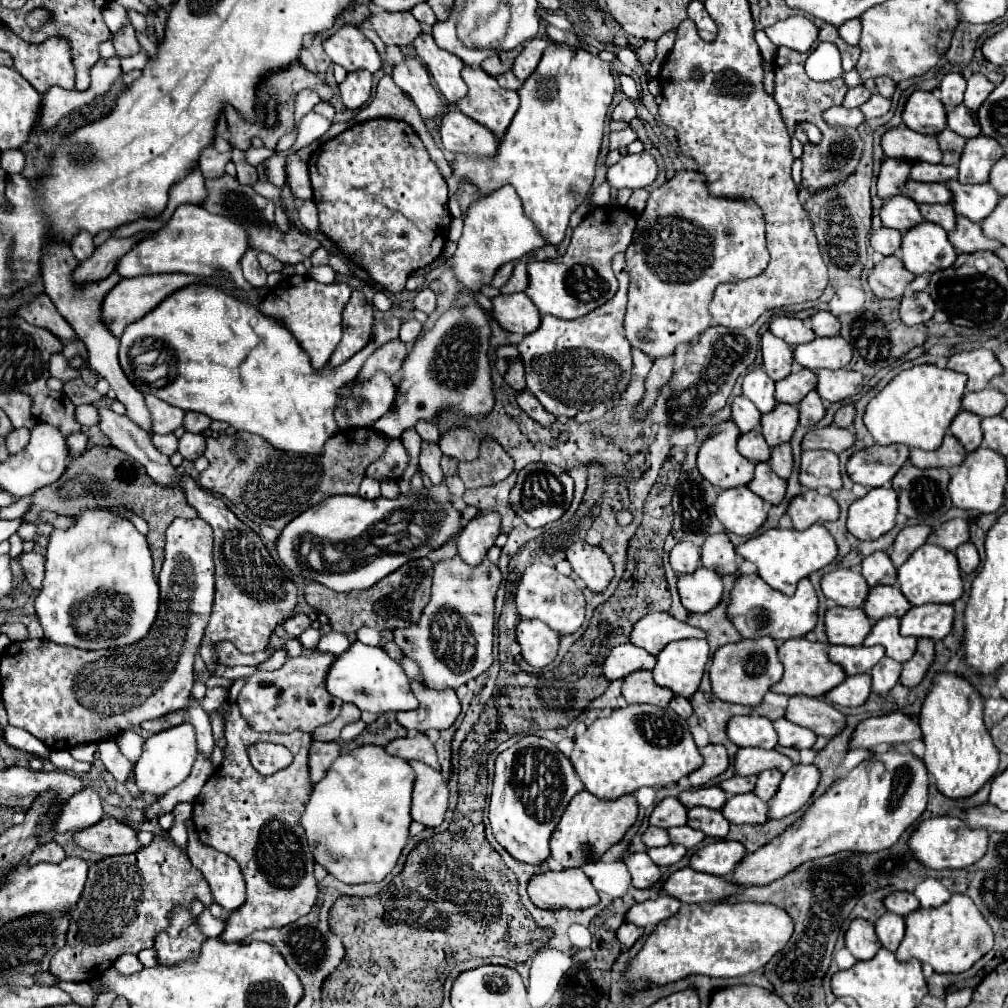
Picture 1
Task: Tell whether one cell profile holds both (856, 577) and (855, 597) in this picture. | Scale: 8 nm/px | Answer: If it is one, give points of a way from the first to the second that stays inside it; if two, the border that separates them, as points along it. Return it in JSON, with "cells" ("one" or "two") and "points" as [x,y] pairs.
{"cells":"one","points":[[850,588]]}

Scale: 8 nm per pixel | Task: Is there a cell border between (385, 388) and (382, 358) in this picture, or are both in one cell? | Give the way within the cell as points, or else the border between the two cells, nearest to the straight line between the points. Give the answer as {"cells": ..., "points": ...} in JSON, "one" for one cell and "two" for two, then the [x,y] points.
{"cells":"two","points":[[353,383],[354,385],[366,383],[379,371],[395,379]]}

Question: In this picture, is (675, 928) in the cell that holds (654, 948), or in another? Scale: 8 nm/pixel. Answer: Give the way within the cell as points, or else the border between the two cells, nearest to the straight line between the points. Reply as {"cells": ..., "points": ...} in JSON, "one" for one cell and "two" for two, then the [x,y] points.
{"cells":"one","points":[[651,946]]}

